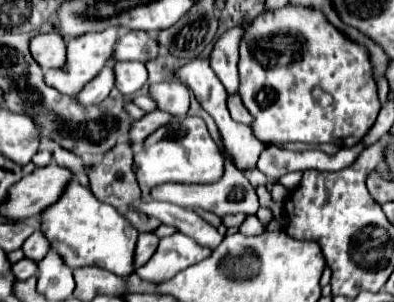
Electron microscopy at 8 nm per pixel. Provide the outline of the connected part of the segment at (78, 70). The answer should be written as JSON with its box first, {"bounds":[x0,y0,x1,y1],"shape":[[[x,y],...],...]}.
{"bounds":[43,30,119,96],"shape":[[[103,30],[97,34],[83,34],[81,38],[73,38],[67,42],[67,64],[63,68],[51,68],[43,74],[43,80],[47,86],[57,88],[61,94],[73,96],[77,94],[77,90],[81,90],[81,86],[85,86],[89,80],[93,80],[101,68],[107,64],[107,60],[113,54],[113,46],[117,42],[117,34],[119,30]]]}

